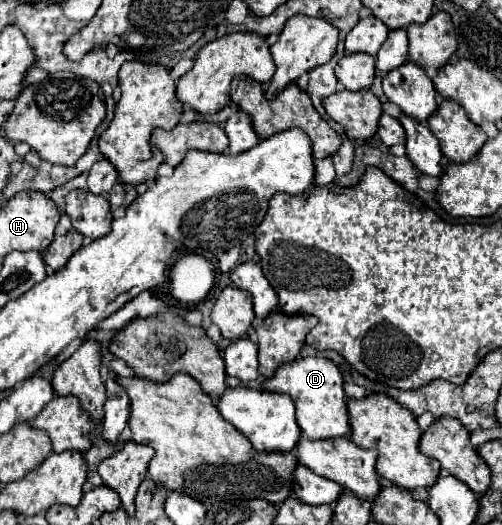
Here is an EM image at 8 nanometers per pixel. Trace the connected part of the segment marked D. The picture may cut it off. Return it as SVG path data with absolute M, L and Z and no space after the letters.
M296 358L288 364L282 364L272 378L266 378L260 384L266 392L288 394L296 404L296 422L302 430L302 436L308 440L348 436L348 410L346 394L342 390L342 374L338 366L328 358Z

